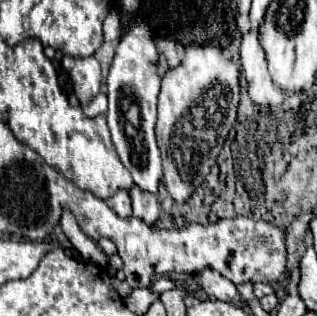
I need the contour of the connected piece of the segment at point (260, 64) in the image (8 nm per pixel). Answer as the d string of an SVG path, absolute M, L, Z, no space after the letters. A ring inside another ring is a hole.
M249 31L243 35L241 47L241 69L247 79L247 93L255 105L265 105L265 107L275 107L283 103L283 93L277 89L267 73L267 61L265 61L265 51L257 39L257 33Z

